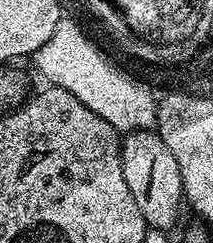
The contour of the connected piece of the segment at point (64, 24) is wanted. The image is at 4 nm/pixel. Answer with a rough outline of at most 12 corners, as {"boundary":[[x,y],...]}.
{"boundary":[[60,18],[35,51],[50,86],[120,133],[154,128],[157,95]]}

